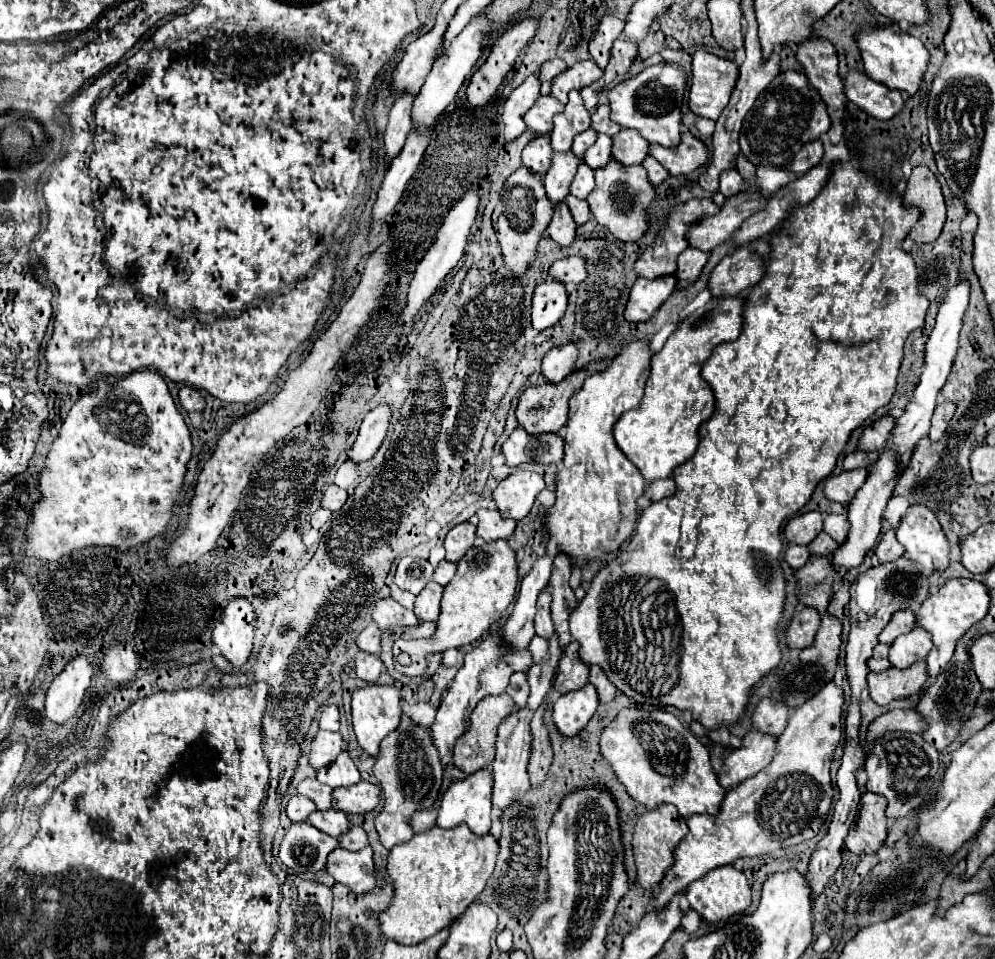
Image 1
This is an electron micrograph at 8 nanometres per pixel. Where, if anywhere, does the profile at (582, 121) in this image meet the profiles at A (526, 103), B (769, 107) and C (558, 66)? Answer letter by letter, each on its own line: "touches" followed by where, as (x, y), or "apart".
A: apart
B: apart
C: apart

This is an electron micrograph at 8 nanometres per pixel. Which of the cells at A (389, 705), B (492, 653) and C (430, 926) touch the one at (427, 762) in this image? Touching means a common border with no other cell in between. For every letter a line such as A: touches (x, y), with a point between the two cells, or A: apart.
A: touches (388, 735)
B: touches (433, 744)
C: touches (401, 842)

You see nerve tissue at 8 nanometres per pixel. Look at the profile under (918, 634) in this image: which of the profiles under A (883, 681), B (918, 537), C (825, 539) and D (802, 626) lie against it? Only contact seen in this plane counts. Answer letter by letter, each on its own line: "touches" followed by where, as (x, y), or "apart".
A: touches (910, 665)
B: apart
C: apart
D: apart

